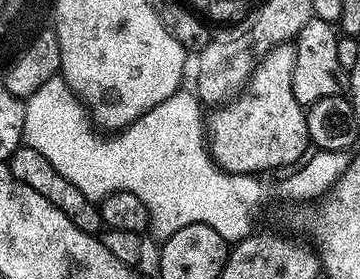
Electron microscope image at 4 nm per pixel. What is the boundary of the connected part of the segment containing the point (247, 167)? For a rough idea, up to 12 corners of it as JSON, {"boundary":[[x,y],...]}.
{"boundary":[[293,42],[209,116],[208,146],[237,175],[293,168],[311,141],[292,93]]}

